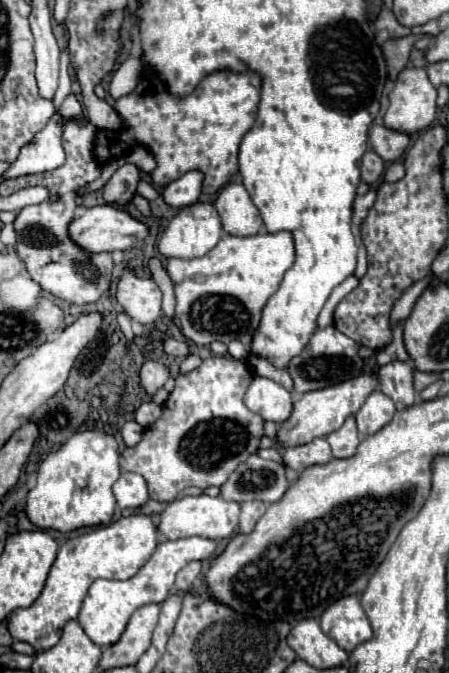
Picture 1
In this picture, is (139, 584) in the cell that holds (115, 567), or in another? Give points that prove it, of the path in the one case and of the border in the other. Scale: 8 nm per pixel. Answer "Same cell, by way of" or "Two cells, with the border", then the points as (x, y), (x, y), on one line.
Two cells, with the border (77, 619), (83, 600), (95, 580), (125, 581), (133, 578), (151, 559), (161, 538)

